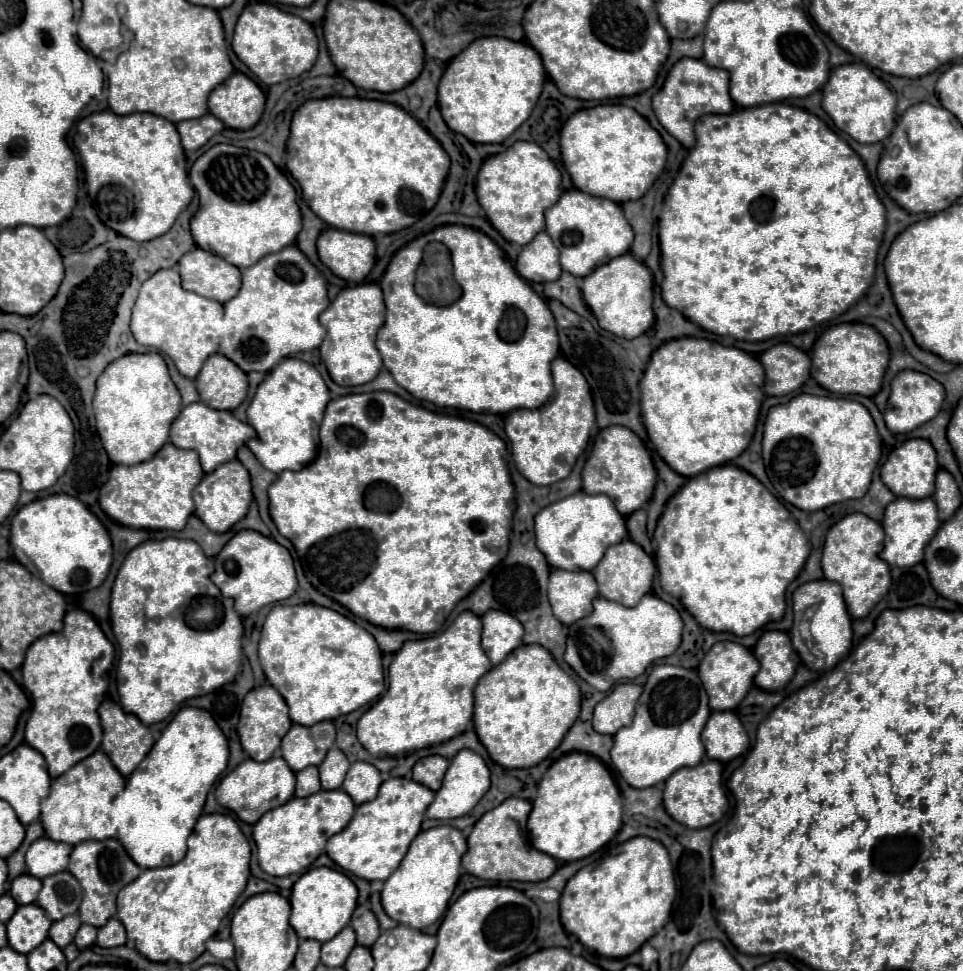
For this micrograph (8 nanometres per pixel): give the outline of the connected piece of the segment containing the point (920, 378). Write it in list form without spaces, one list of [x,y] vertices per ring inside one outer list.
[[[916,370],[898,372],[892,380],[892,392],[890,392],[890,398],[888,398],[888,404],[886,404],[886,412],[884,412],[886,426],[894,434],[906,434],[906,432],[914,430],[916,426],[932,420],[938,414],[942,400],[944,400],[944,394],[946,394],[944,386],[928,374],[922,374],[922,372],[916,372]]]

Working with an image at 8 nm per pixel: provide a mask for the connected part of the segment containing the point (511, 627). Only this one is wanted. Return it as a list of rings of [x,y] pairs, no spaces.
[[[486,612],[482,616],[482,648],[492,660],[492,664],[500,664],[514,648],[522,644],[524,628],[508,612]]]

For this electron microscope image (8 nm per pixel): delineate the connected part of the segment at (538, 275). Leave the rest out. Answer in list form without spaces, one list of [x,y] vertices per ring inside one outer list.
[[[538,232],[532,242],[528,242],[516,260],[518,274],[528,282],[550,282],[562,272],[560,252],[552,244],[546,232]]]

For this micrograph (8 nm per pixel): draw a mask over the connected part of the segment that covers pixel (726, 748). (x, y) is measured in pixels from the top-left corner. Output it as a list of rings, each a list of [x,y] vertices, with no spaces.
[[[712,712],[704,726],[702,740],[712,760],[728,762],[748,748],[748,734],[734,712]]]

